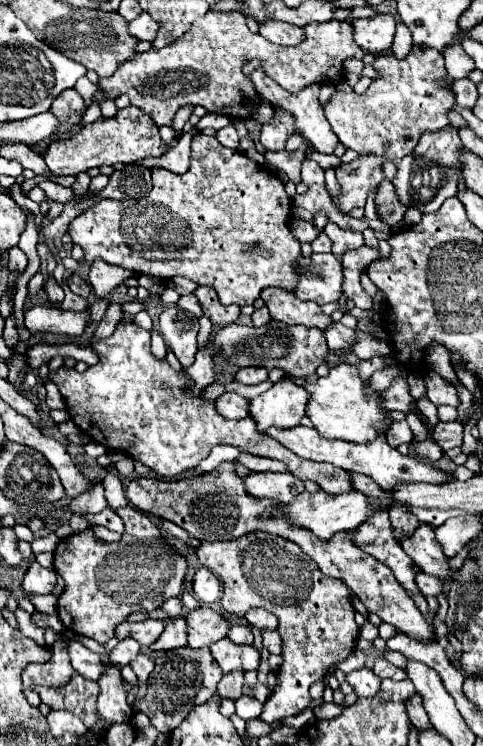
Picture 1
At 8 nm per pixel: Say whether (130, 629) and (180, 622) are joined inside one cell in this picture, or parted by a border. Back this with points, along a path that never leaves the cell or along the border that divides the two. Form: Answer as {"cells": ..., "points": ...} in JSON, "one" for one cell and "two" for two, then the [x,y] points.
{"cells":"two","points":[[149,648],[150,645],[153,645],[158,640],[158,637],[160,637],[160,635],[164,632],[165,622]]}

